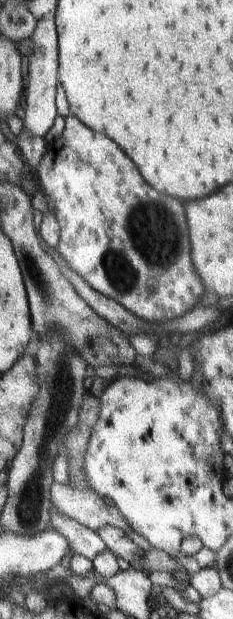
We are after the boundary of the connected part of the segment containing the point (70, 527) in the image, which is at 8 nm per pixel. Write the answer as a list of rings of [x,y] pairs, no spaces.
[[[50,502],[48,512],[50,513],[51,528],[68,540],[68,546],[73,553],[93,559],[107,549],[106,544],[102,542],[102,538],[97,532],[88,530],[86,526],[82,526],[76,520],[70,520],[70,518],[62,516],[60,512],[54,510],[52,502]]]

